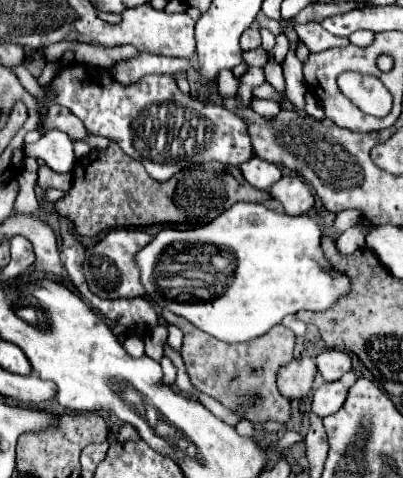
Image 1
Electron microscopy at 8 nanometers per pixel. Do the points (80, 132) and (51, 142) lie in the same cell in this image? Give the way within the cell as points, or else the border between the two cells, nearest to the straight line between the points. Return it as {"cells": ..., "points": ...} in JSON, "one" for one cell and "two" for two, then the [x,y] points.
{"cells":"two","points":[[43,134],[46,134],[48,131],[54,129],[59,129],[60,131],[67,133],[73,140]]}

